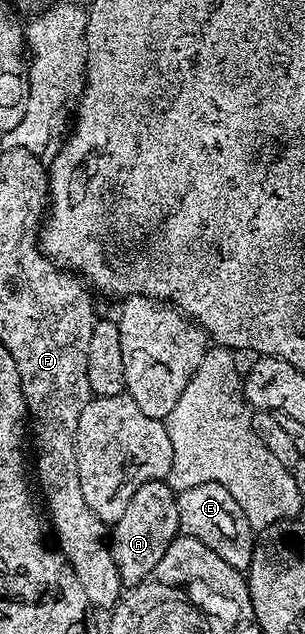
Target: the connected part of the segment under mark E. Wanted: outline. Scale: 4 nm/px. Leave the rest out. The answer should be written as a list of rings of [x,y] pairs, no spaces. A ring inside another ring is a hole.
[[[202,482],[202,486],[190,486],[190,490],[178,493],[178,522],[181,533],[190,538],[198,538],[202,546],[210,546],[222,562],[230,562],[240,572],[247,573],[254,551],[254,530],[242,514],[242,506],[234,502],[230,490],[226,486],[218,486],[218,482]]]

